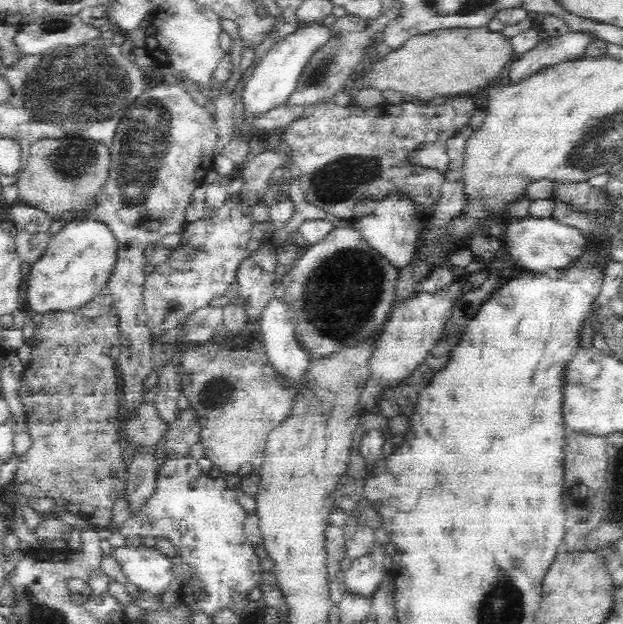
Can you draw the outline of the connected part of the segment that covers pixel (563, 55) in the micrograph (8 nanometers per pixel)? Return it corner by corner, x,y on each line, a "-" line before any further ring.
567,31
553,40
539,44
522,54
515,62
509,66
507,82
509,84
519,84
521,80
539,74
547,66
557,66
559,62
577,60
584,56
587,46
600,38
589,31
571,32

